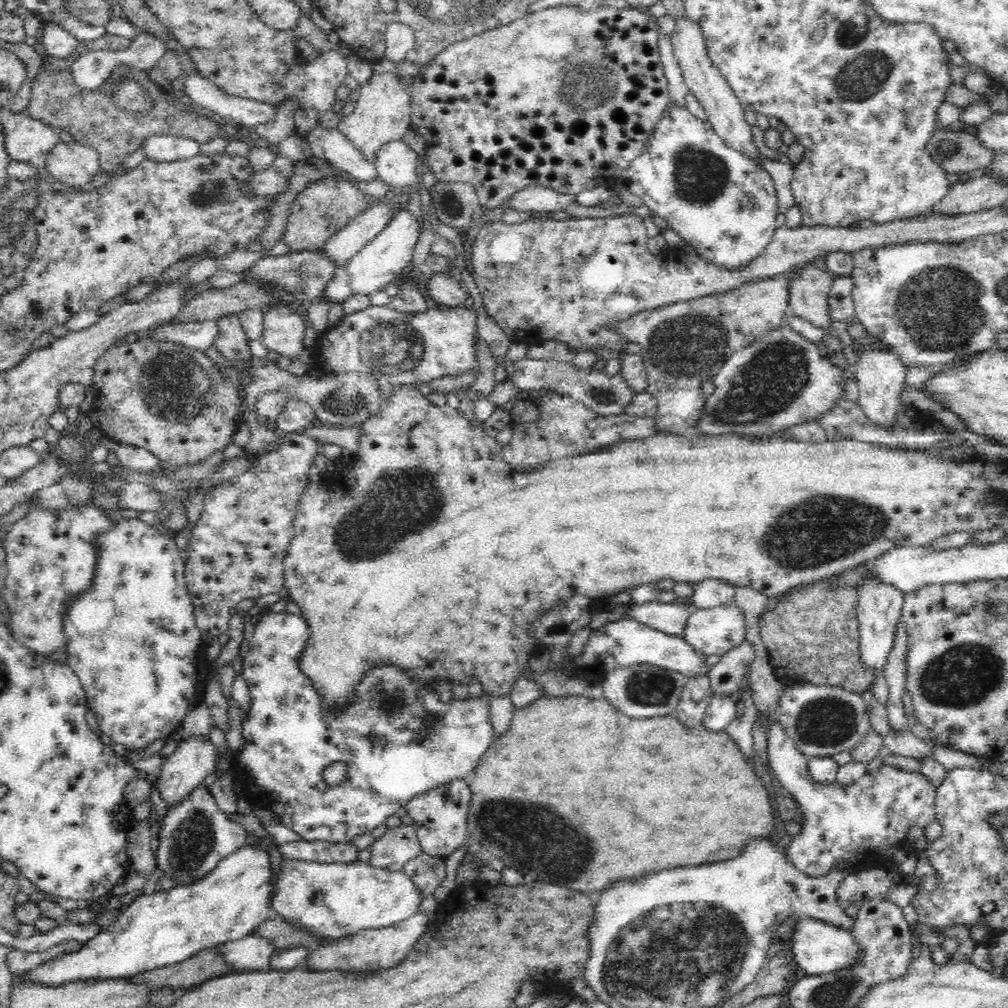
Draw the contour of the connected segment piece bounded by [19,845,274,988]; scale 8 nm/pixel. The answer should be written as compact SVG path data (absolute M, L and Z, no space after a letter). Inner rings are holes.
M245 845L219 860L214 870L211 870L200 880L190 884L175 885L165 892L140 895L129 904L126 912L122 912L116 922L100 930L79 949L64 953L21 973L19 984L41 984L46 987L61 987L76 981L86 979L117 979L170 966L192 958L194 954L204 949L216 947L222 943L252 935L256 928L264 925L272 916L271 900L274 892L270 856L268 852Z

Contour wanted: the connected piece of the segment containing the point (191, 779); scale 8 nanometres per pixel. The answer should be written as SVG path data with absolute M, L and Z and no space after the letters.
M192 736L190 739L179 742L175 751L164 758L160 771L160 778L156 780L156 789L160 799L164 800L167 813L173 812L180 804L188 799L198 786L202 785L204 778L212 775L216 766L216 750L208 738Z

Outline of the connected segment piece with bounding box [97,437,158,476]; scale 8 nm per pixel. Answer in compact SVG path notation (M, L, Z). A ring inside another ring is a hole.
M101 437L98 440L98 445L108 452L115 453L122 466L136 470L144 476L149 475L152 470L158 468L158 459L150 451L144 448L136 448L132 445L117 443Z

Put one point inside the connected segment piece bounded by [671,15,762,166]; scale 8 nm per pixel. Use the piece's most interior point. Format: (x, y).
(724, 112)

